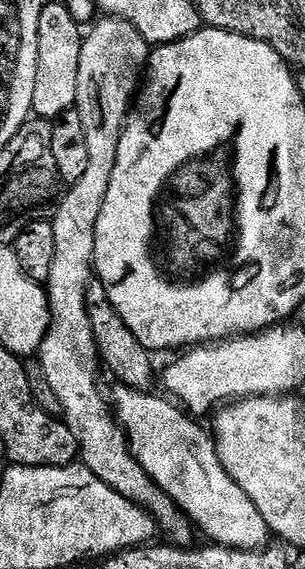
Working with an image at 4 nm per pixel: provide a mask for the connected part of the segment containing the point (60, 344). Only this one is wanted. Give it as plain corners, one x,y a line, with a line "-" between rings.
104,17
92,29
89,35
87,32
83,36
84,44
78,61
78,97
74,108
82,117
82,126
86,129
90,165
86,168
86,174
63,192
55,208
56,216
50,219
55,249
54,266
50,269
46,290
52,323
42,341
38,358
46,373
46,381
50,381
58,402
62,404
62,422
70,429
72,440
76,442
79,462
90,469
94,477
106,481
110,489
122,493
122,497
148,511
162,535
168,538
165,540
169,544
188,549
193,546
192,522
180,510
180,506
148,476
146,469
138,465
128,438
124,436
124,428
116,419
109,396
100,388
102,362
97,354
94,329
87,315
87,291
94,282
92,258
96,226
98,213
102,213
102,201
106,201
106,189
110,189
110,177
118,157
118,141
148,65
150,45
142,33
138,33
138,29
124,19

